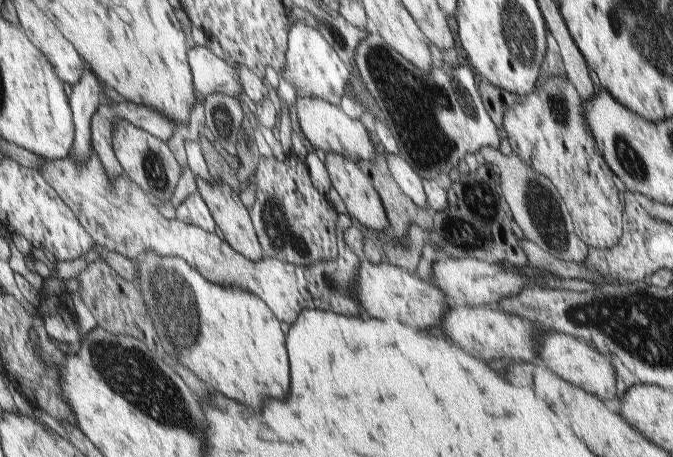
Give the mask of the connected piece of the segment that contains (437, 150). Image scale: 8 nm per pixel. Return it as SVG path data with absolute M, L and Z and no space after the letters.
M375 31L368 32L366 38L358 44L355 50L355 67L361 74L362 86L366 86L378 104L378 108L384 114L385 123L392 132L398 148L399 155L414 169L421 179L428 180L449 174L452 168L458 166L459 161L464 160L468 152L475 154L480 148L494 148L500 150L502 139L498 135L497 126L492 122L490 115L484 112L483 104L480 104L480 116L474 116L474 104L467 90L448 73L442 69L433 67L430 74L422 74L418 67L414 68L406 58L402 58L394 48L390 48L384 39Z

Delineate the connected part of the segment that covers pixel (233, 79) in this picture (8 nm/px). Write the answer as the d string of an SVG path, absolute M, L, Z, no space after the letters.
M192 47L192 74L195 74L196 94L204 103L210 94L227 94L237 97L242 89L233 64L220 59L208 47Z

